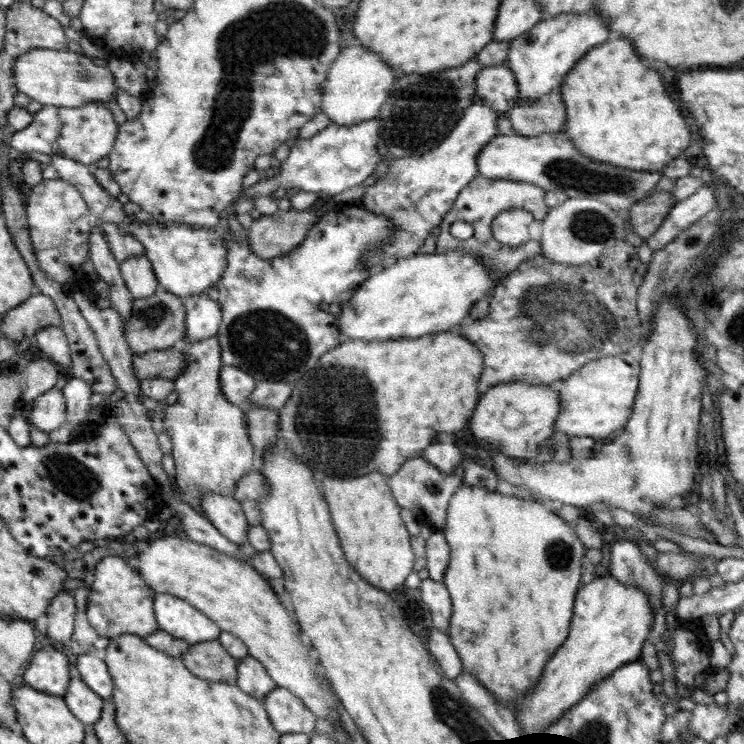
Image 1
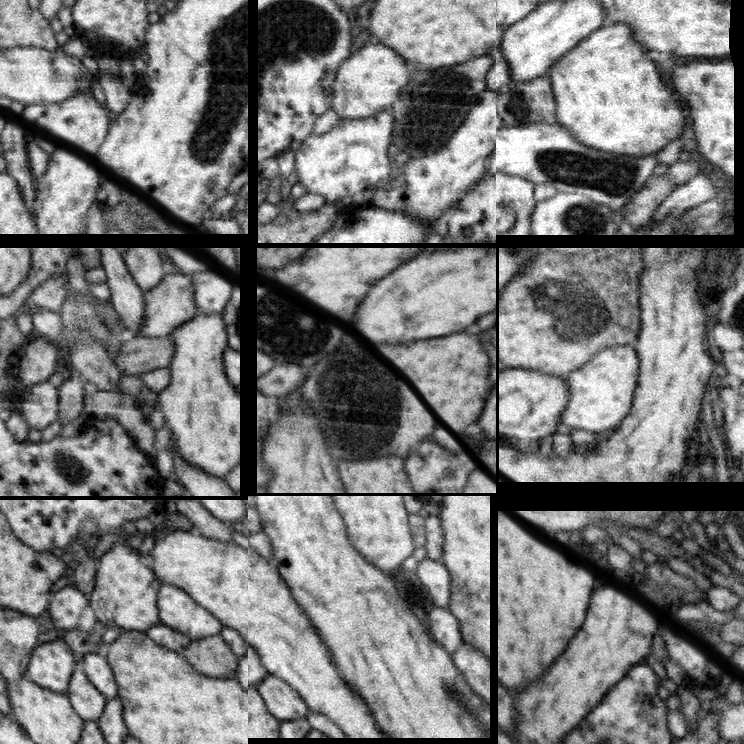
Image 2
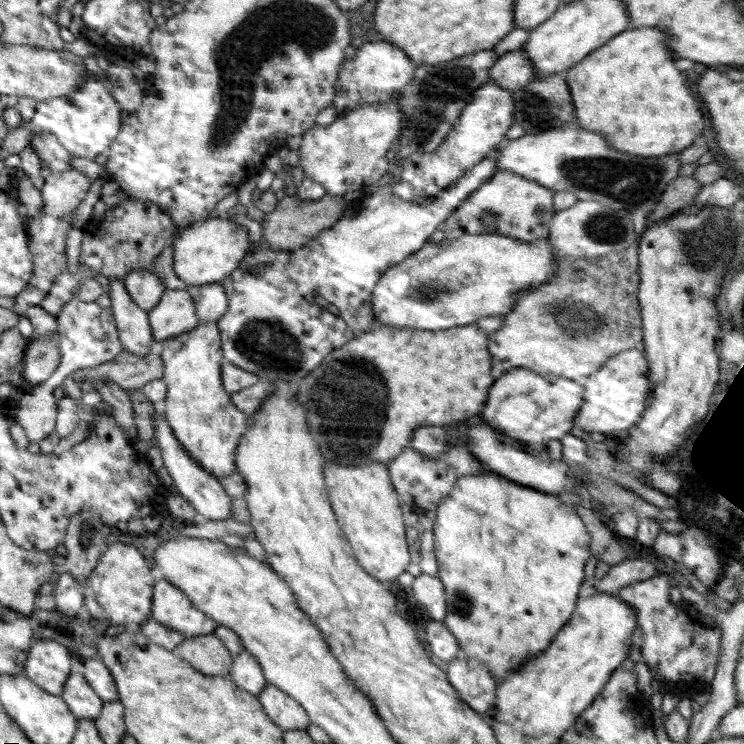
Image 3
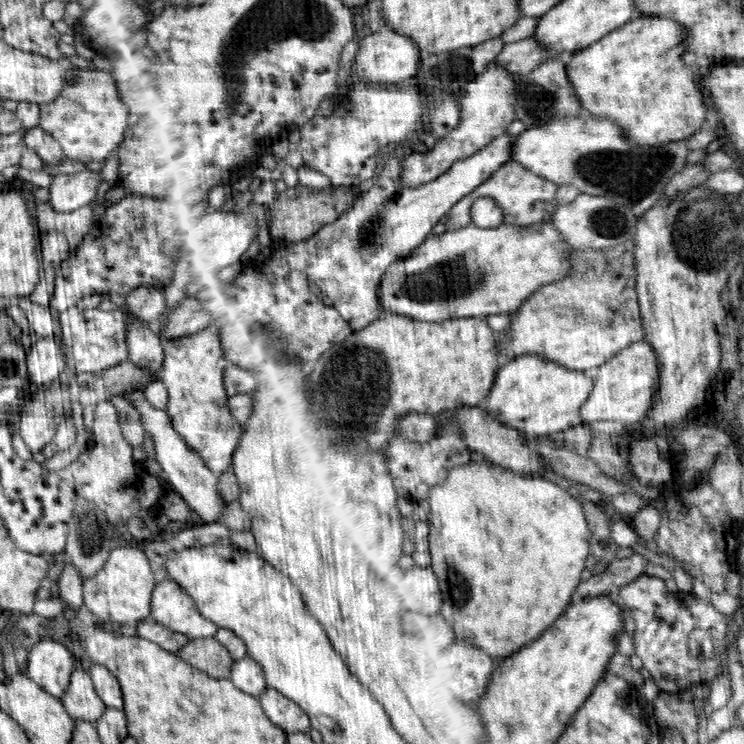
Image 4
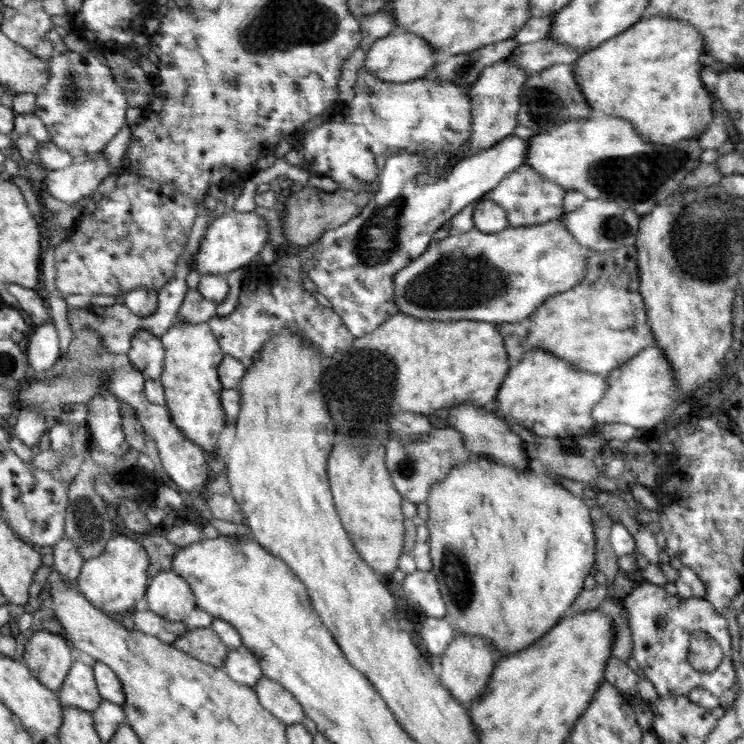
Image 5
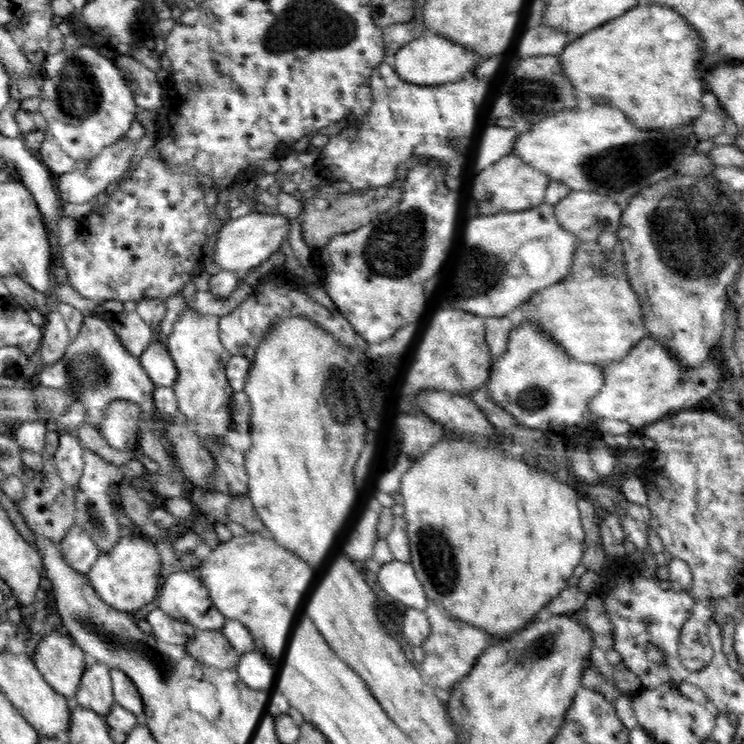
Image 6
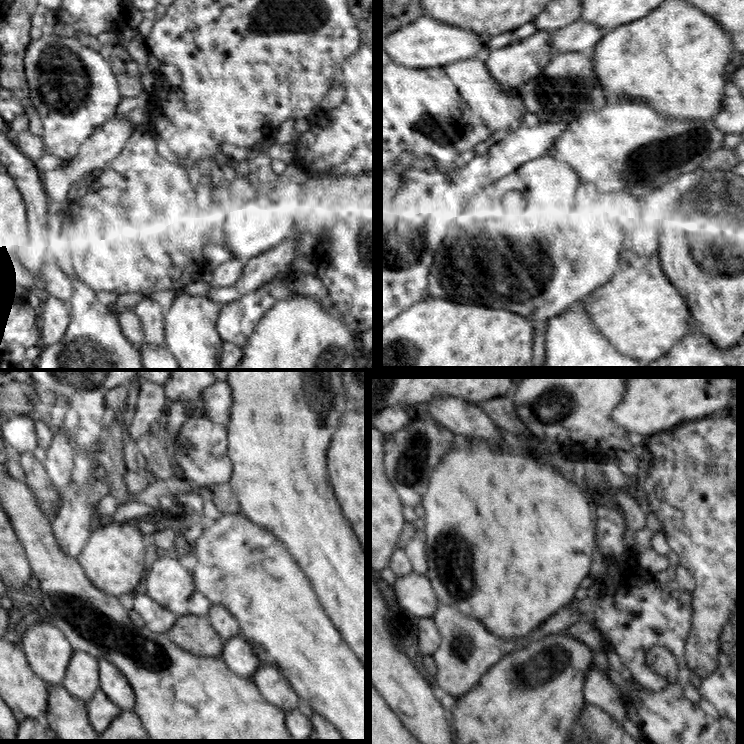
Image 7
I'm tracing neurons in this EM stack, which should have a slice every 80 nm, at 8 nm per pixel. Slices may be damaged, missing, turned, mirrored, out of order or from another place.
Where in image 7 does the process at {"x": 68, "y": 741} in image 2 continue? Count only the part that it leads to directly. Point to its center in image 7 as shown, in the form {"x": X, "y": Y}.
{"x": 24, "y": 690}

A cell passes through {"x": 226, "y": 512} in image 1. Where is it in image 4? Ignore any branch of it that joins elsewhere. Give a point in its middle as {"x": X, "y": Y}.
{"x": 185, "y": 471}

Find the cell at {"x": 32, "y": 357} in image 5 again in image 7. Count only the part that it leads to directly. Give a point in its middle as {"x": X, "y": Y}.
{"x": 55, "y": 318}

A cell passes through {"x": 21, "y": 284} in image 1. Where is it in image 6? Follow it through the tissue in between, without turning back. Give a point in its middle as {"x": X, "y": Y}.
{"x": 8, "y": 234}

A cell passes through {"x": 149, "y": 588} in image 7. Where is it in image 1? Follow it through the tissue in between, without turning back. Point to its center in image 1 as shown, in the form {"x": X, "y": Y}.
{"x": 176, "y": 617}

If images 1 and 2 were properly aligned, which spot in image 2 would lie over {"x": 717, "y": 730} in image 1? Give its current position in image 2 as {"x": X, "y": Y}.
{"x": 730, "y": 729}

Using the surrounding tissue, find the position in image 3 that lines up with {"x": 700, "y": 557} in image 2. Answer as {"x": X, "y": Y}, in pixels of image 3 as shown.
{"x": 709, "y": 528}

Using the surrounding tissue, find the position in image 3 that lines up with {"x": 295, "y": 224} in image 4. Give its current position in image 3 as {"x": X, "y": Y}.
{"x": 298, "y": 230}

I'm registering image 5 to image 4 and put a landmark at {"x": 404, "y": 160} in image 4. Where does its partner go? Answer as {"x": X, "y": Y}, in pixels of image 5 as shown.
{"x": 407, "y": 166}

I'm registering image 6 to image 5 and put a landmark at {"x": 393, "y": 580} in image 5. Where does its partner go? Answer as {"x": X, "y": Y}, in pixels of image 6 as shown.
{"x": 372, "y": 572}

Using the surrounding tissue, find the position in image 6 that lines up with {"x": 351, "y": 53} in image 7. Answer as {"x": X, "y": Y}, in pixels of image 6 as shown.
{"x": 378, "y": 65}

